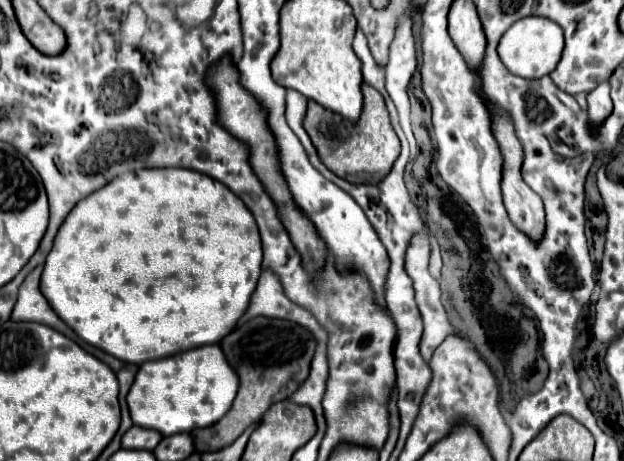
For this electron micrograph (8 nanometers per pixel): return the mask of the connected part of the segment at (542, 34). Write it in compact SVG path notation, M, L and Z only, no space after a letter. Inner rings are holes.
M526 16L514 22L504 32L498 44L498 56L512 74L522 78L540 78L556 68L562 48L564 48L564 36L562 36L562 28L556 22L546 20L542 16Z

